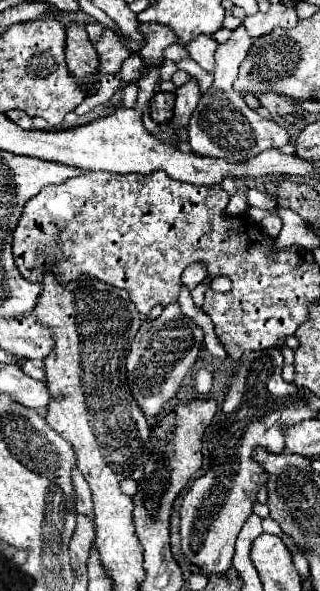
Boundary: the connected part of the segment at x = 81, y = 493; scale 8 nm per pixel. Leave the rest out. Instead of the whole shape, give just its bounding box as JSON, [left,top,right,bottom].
[72,469,94,519]

